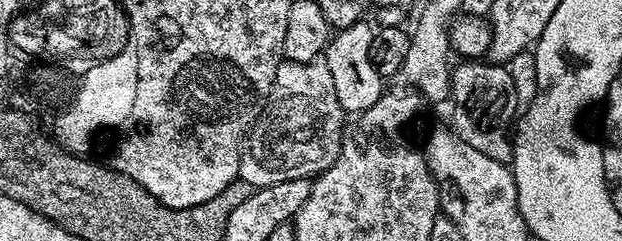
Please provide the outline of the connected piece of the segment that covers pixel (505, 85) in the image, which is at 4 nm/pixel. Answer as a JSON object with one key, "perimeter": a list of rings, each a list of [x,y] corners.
{"perimeter":[[[460,61],[457,67],[455,64],[451,68],[450,99],[452,103],[456,102],[450,123],[456,138],[478,149],[478,153],[494,157],[494,161],[511,164],[513,140],[510,138],[510,128],[517,118],[518,104],[514,93],[514,81],[507,66],[487,61]]]}

